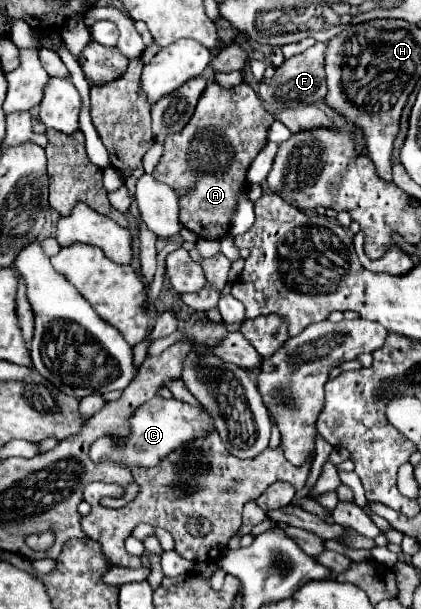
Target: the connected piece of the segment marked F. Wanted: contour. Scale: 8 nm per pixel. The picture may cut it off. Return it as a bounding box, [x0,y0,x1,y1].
[259,42,327,108]

